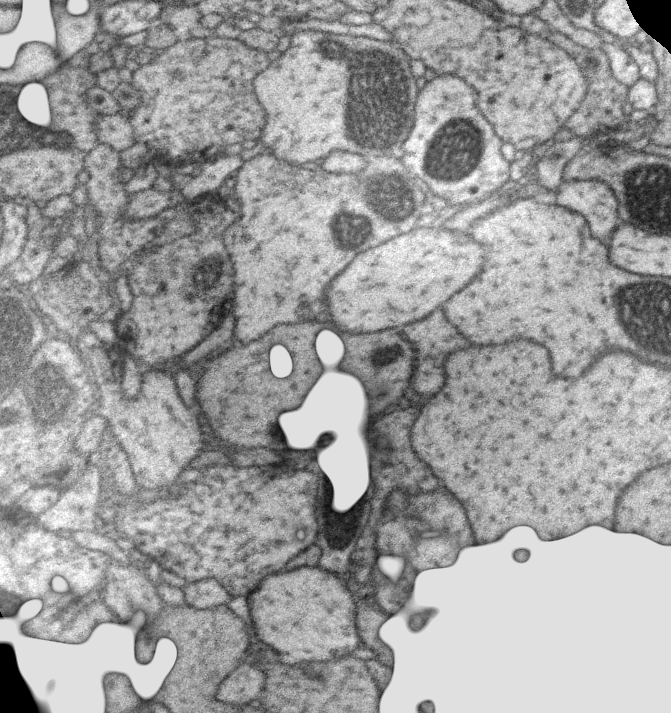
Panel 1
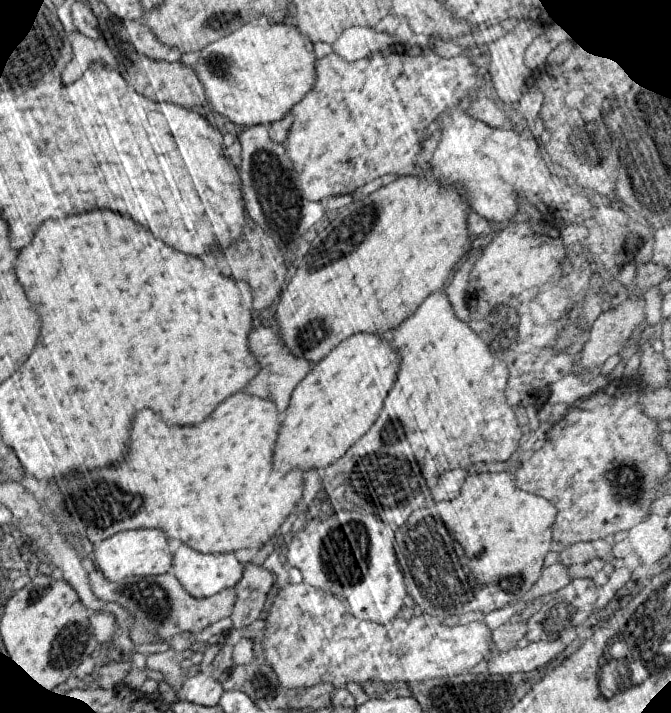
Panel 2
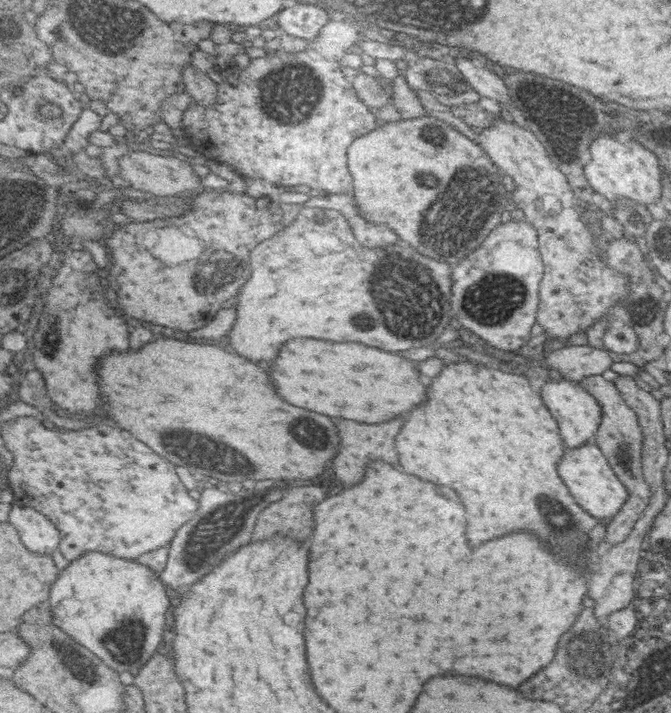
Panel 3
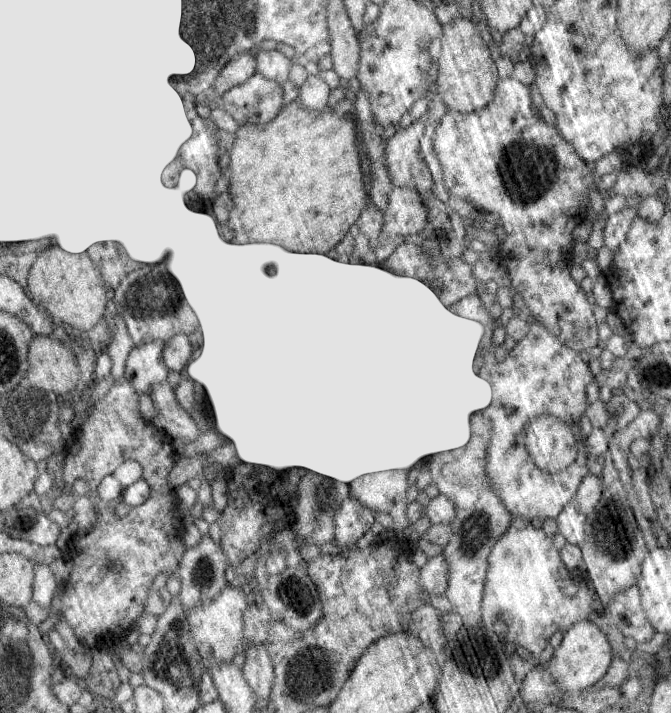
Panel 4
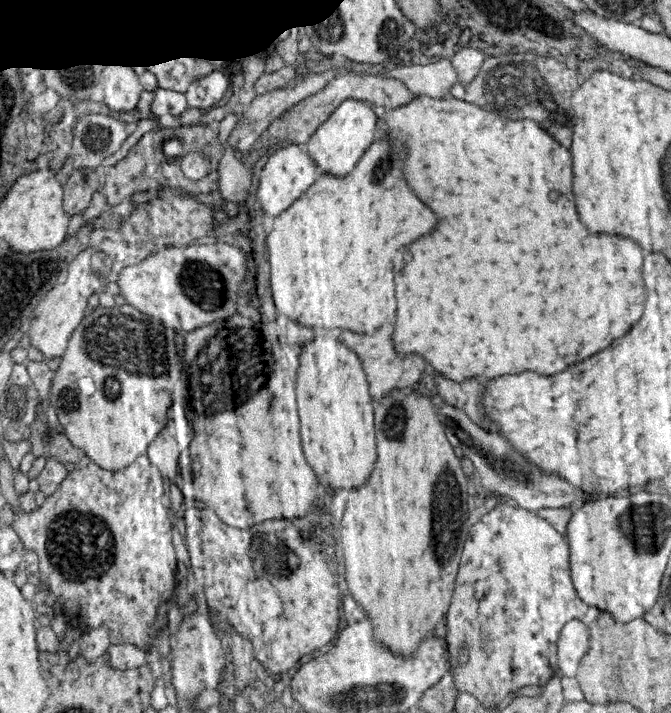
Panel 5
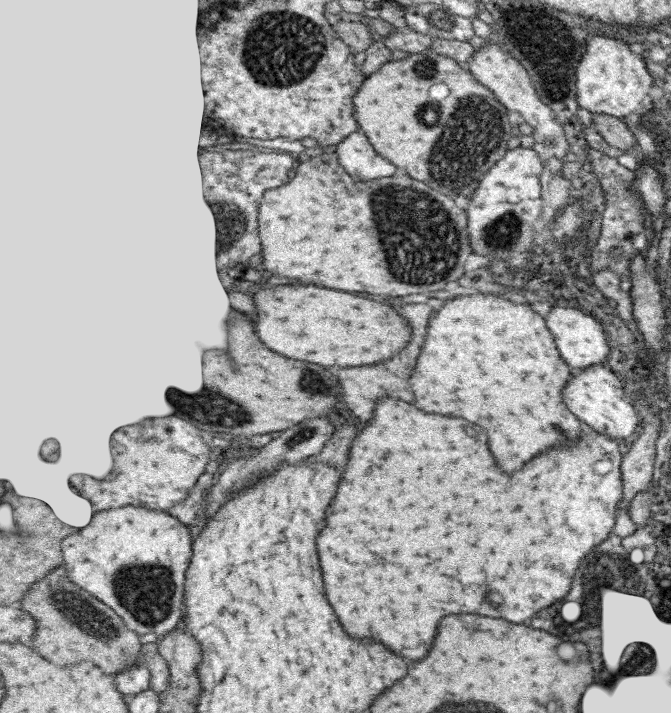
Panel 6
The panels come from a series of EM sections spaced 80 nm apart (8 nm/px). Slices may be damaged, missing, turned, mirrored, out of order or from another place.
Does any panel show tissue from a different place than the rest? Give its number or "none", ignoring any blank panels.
4

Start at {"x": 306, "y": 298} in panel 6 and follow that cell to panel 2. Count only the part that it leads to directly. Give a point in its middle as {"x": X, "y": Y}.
{"x": 337, "y": 401}

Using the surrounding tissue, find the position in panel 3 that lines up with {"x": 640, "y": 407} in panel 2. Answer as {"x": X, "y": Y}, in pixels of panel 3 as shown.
{"x": 220, "y": 115}

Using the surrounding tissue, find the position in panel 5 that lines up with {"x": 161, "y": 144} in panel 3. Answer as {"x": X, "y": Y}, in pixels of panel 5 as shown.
{"x": 169, "y": 651}

